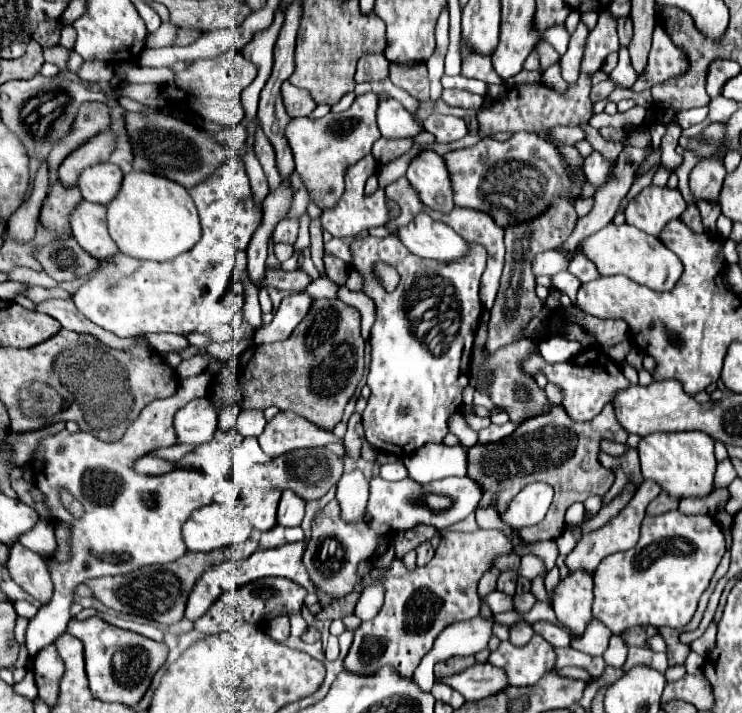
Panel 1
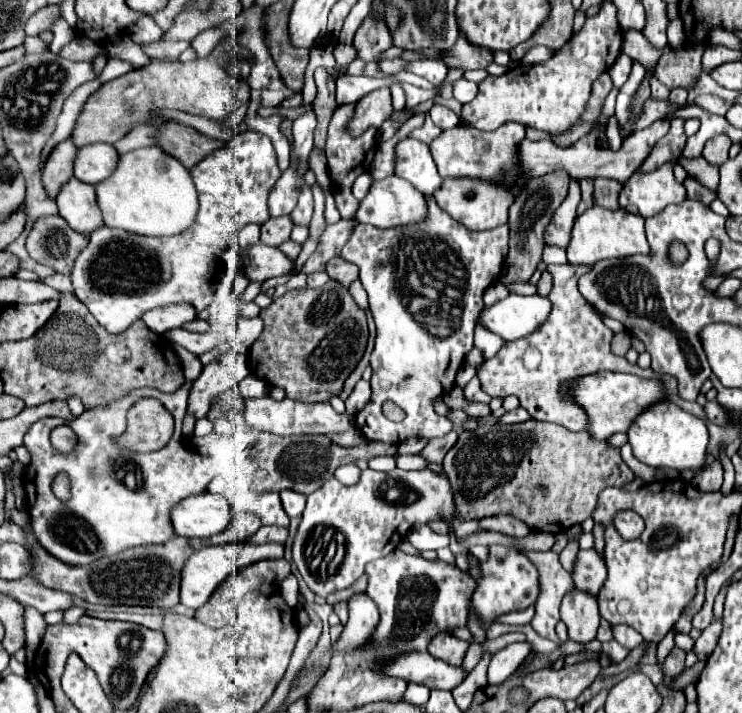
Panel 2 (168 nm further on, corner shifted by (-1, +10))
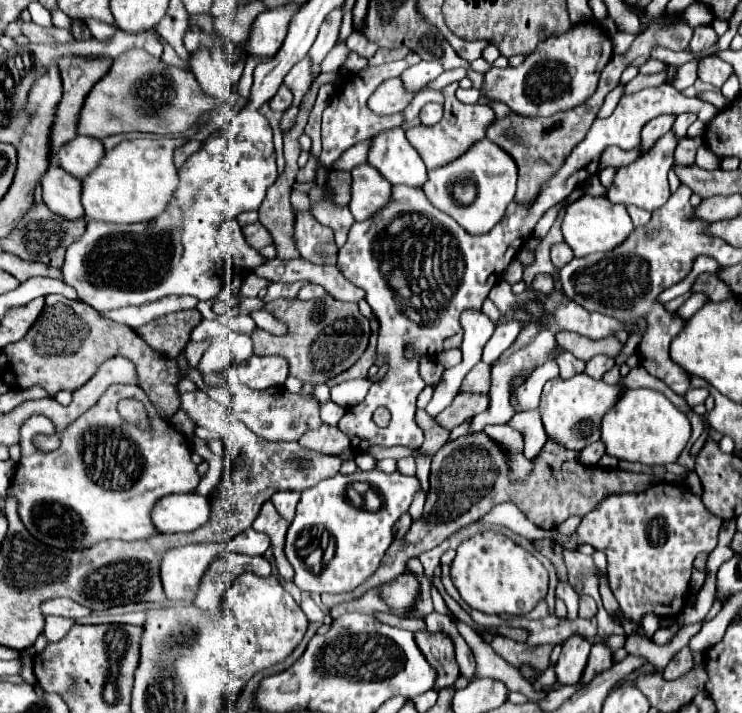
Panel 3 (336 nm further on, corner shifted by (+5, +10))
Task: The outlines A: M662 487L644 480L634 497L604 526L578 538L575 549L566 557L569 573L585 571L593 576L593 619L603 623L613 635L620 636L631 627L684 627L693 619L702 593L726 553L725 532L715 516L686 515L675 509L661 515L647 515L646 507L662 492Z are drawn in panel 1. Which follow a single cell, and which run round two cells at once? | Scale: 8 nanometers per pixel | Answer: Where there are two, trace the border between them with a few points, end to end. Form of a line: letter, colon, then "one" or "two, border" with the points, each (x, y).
A: two, border (646, 515), (641, 520), (637, 542), (627, 550), (606, 556), (597, 565), (593, 575)

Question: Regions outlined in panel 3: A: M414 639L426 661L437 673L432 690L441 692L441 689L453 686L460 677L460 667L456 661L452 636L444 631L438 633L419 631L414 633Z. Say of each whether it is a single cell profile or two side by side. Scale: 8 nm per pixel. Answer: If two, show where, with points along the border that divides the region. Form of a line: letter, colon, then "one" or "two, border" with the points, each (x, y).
A: one

